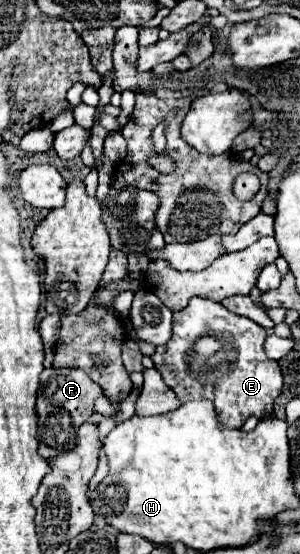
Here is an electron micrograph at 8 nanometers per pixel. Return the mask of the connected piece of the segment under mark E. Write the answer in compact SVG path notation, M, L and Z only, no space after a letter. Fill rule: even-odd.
M195 296L183 310L173 314L173 338L167 344L157 346L151 358L165 384L177 394L181 404L203 398L213 400L219 420L227 428L241 428L249 416L255 416L259 420L269 418L273 412L273 402L283 388L279 364L275 360L269 360L263 352L265 336L265 330L253 320L231 314L227 308L213 300ZM201 336L213 336L221 342L227 342L229 338L229 344L233 346L233 360L223 362L221 366L209 366L203 362L203 358L193 350L195 342Z

